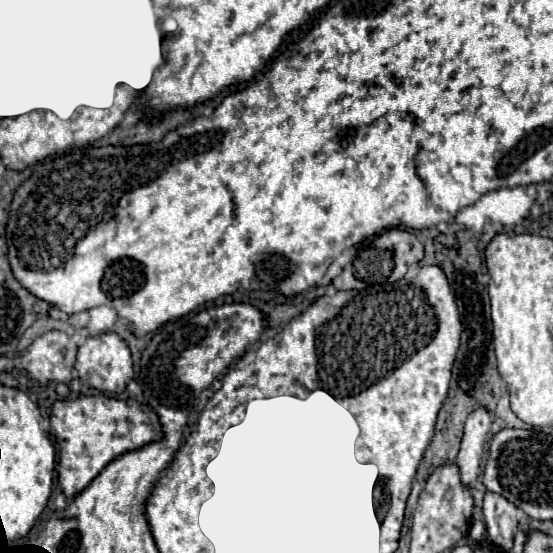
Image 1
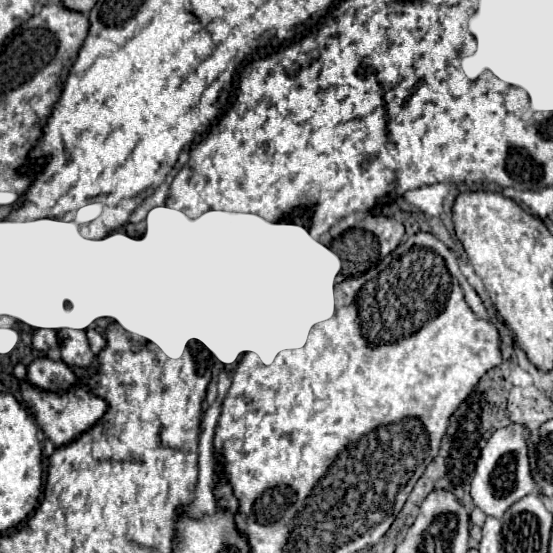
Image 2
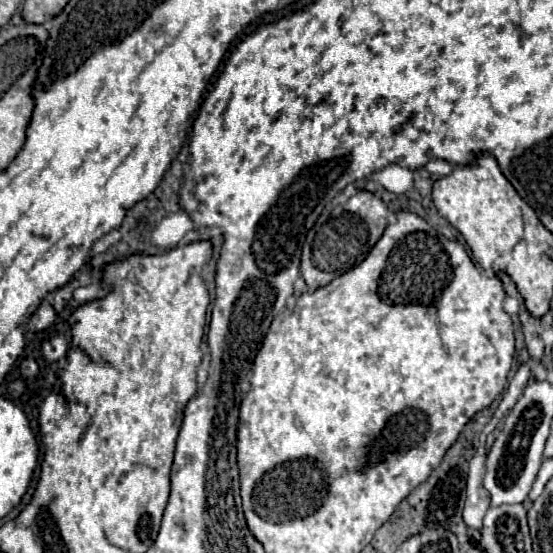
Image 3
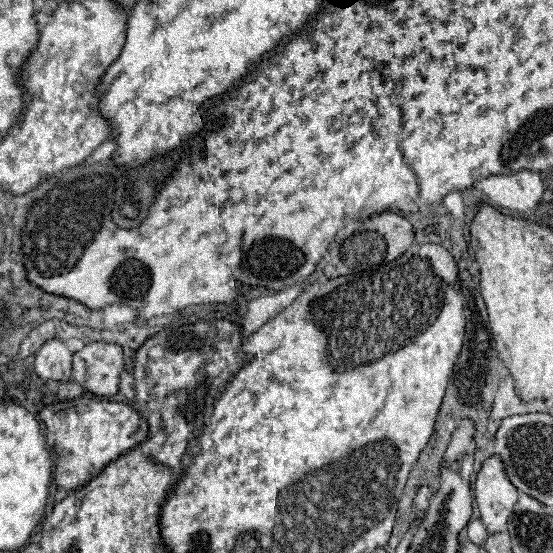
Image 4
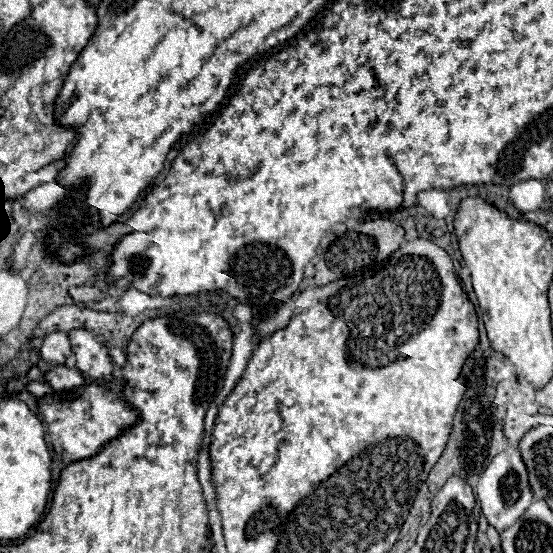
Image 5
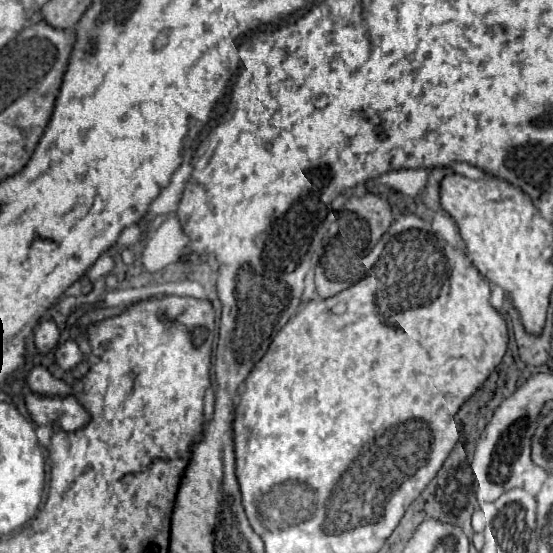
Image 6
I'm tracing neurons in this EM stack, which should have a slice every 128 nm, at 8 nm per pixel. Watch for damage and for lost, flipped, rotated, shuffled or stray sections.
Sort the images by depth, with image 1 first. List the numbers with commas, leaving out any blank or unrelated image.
1, 4, 5, 2, 6, 3

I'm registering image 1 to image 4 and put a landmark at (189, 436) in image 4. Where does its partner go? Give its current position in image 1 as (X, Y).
(187, 425)

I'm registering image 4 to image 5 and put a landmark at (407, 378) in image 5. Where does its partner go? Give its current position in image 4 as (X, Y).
(398, 363)

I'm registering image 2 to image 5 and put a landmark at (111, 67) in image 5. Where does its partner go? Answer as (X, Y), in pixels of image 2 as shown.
(118, 71)

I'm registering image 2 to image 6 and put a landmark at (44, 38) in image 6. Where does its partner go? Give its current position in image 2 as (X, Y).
(40, 29)

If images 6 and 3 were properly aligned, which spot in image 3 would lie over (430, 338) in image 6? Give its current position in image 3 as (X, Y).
(434, 347)

